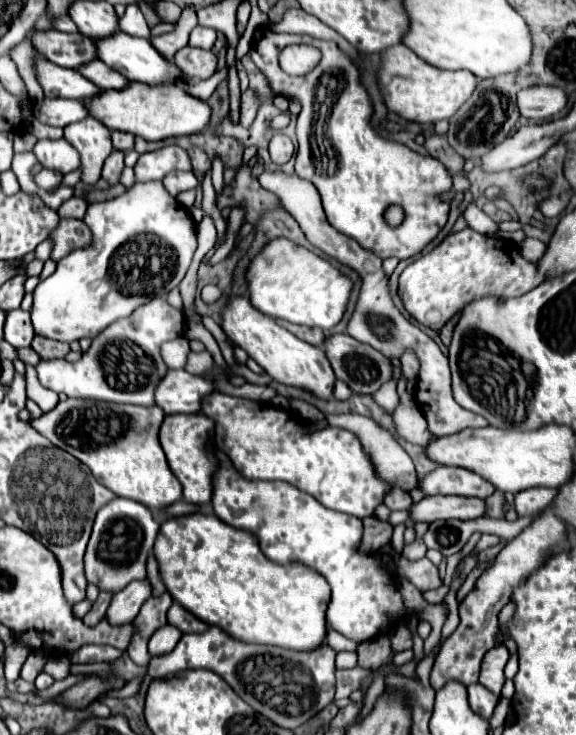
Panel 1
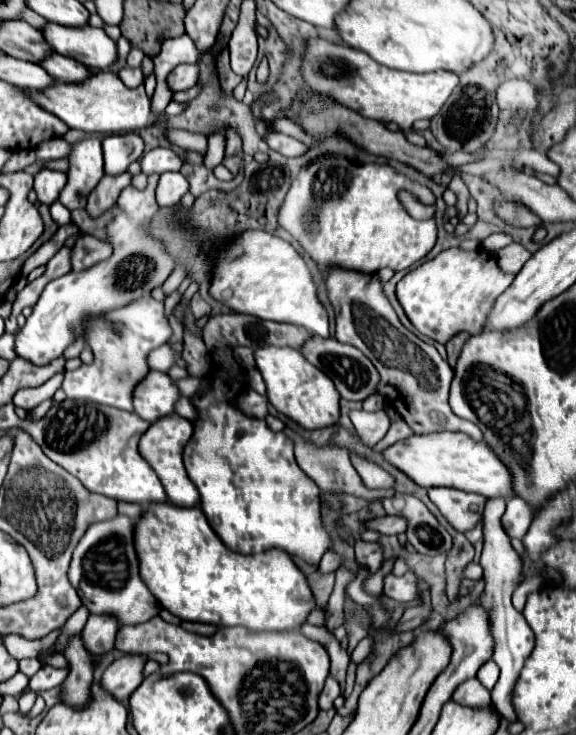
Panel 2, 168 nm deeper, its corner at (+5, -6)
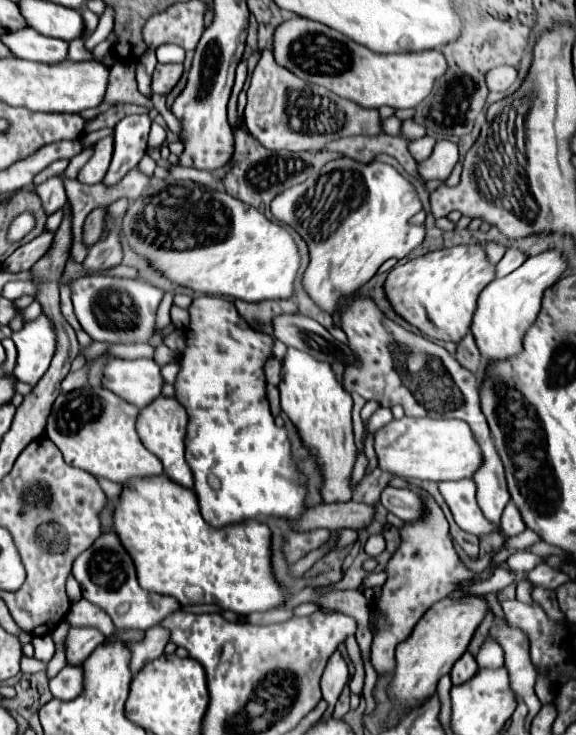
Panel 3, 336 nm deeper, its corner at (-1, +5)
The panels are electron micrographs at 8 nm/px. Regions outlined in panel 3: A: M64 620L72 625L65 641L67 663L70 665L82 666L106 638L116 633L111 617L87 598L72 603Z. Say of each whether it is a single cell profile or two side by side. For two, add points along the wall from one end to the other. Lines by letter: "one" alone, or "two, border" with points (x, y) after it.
A: two, border (72, 626), (96, 627), (105, 638)

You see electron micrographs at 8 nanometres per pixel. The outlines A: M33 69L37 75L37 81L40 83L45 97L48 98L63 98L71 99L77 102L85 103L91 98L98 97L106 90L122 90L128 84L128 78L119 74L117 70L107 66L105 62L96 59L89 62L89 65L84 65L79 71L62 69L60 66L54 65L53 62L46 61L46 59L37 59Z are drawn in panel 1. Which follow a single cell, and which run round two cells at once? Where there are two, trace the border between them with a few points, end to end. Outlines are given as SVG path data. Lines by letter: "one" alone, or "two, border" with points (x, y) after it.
A: two, border (78, 71), (93, 81), (102, 91)

